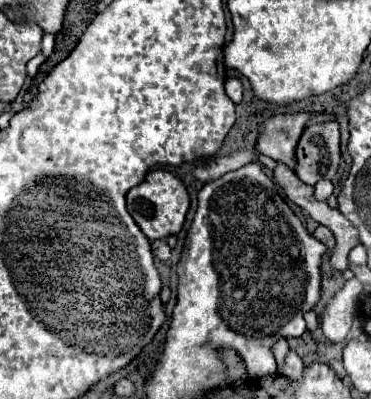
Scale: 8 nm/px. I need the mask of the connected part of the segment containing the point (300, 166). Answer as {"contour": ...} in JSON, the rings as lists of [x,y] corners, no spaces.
{"contour":[[[337,121],[309,125],[297,145],[297,177],[315,185],[319,179],[333,179],[341,163]]]}

